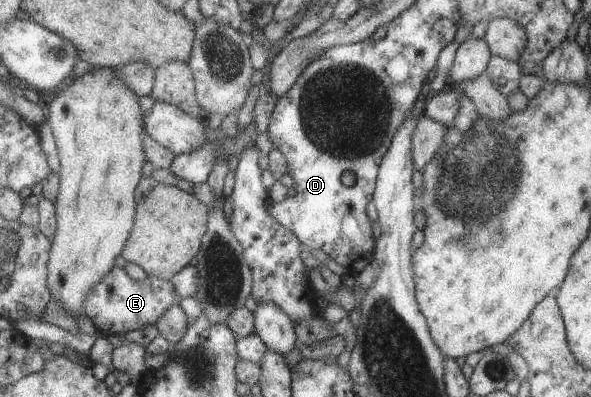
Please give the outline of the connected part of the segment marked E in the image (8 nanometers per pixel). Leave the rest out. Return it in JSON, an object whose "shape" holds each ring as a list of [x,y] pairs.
{"shape":[[[113,266],[93,287],[88,289],[82,306],[84,315],[92,319],[94,329],[101,335],[121,335],[133,329],[142,329],[145,325],[155,325],[155,322],[167,311],[167,308],[178,305],[181,299],[175,291],[171,280],[162,280],[158,277],[147,276],[143,280],[133,280],[127,276],[123,268]]]}

